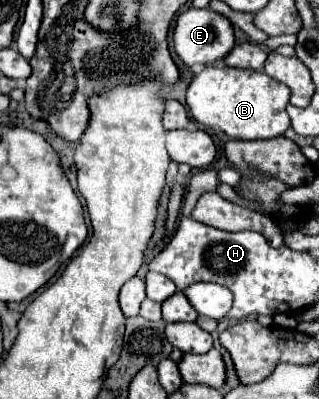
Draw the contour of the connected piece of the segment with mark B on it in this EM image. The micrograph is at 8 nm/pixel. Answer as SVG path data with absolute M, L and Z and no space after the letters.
M206 66L194 76L186 92L186 104L198 124L220 128L230 138L241 140L282 136L290 126L290 118L286 114L288 100L288 86L276 82L268 74L228 66Z

